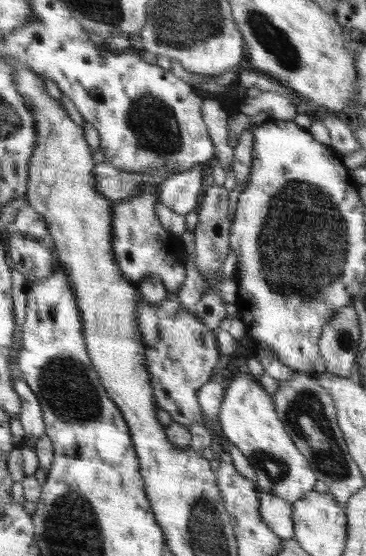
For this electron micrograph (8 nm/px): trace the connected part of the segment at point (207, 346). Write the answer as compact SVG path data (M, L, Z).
M139 296L137 305L137 321L141 339L145 343L145 359L147 371L151 375L155 405L158 410L167 411L172 421L187 428L191 423L203 423L198 392L218 371L220 352L215 331L203 324L190 310L183 308L177 300L167 298L154 306L155 304L147 304Z

